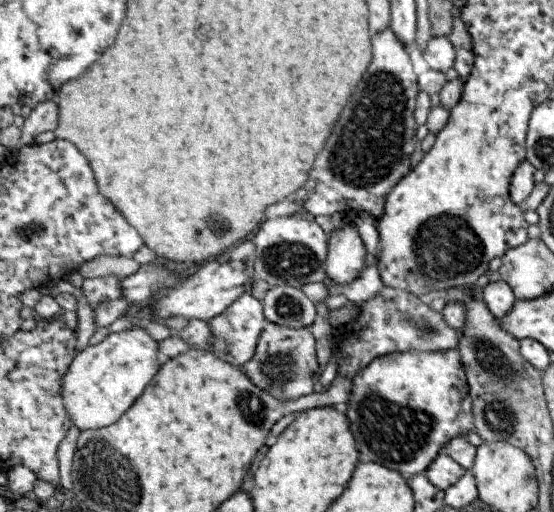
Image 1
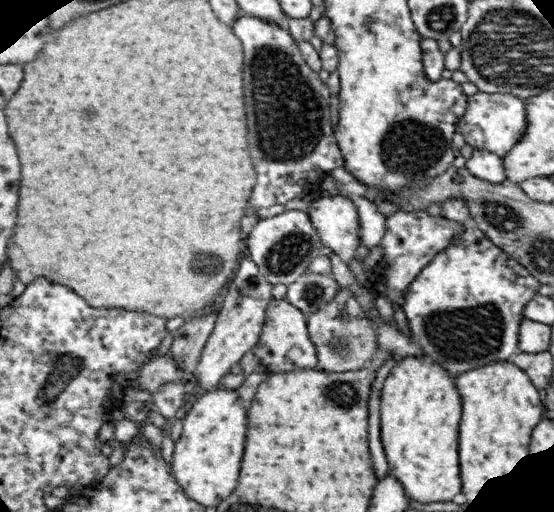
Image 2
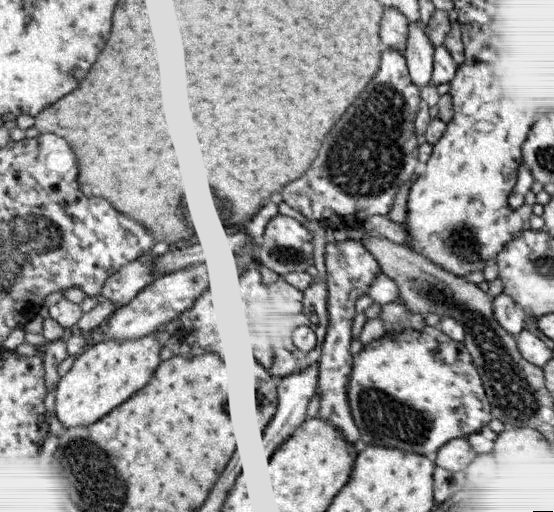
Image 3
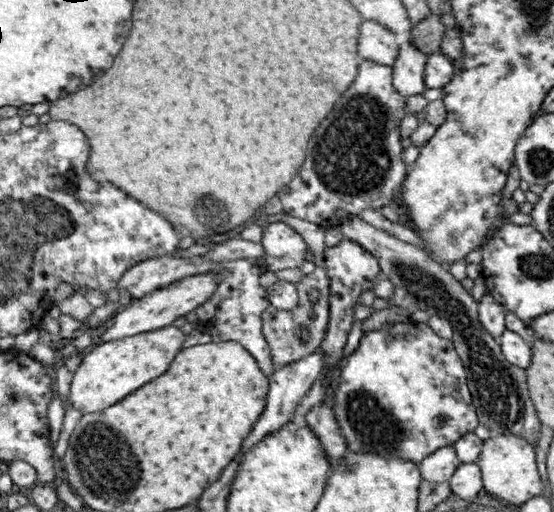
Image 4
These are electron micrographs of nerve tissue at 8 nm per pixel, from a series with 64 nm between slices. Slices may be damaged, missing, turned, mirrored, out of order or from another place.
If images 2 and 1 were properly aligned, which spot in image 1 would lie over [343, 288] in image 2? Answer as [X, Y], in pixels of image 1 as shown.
[313, 320]

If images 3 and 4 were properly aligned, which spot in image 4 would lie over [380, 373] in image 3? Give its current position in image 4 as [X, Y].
[374, 374]

